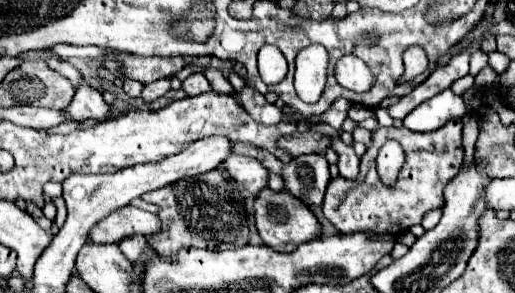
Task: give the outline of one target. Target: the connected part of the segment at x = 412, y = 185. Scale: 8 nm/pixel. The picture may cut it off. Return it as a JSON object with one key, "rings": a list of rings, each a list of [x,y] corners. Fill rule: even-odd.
{"rings":[[[451,120],[443,128],[433,132],[411,132],[407,128],[377,128],[371,138],[371,146],[361,158],[361,170],[355,180],[333,178],[327,186],[325,200],[321,204],[325,218],[341,232],[371,232],[371,234],[391,234],[399,236],[411,226],[419,224],[423,214],[433,208],[443,206],[443,190],[459,174],[463,164],[463,146],[461,146],[461,120]],[[385,140],[397,140],[405,150],[405,164],[399,172],[399,178],[393,188],[385,188],[375,170],[375,158]]]}

